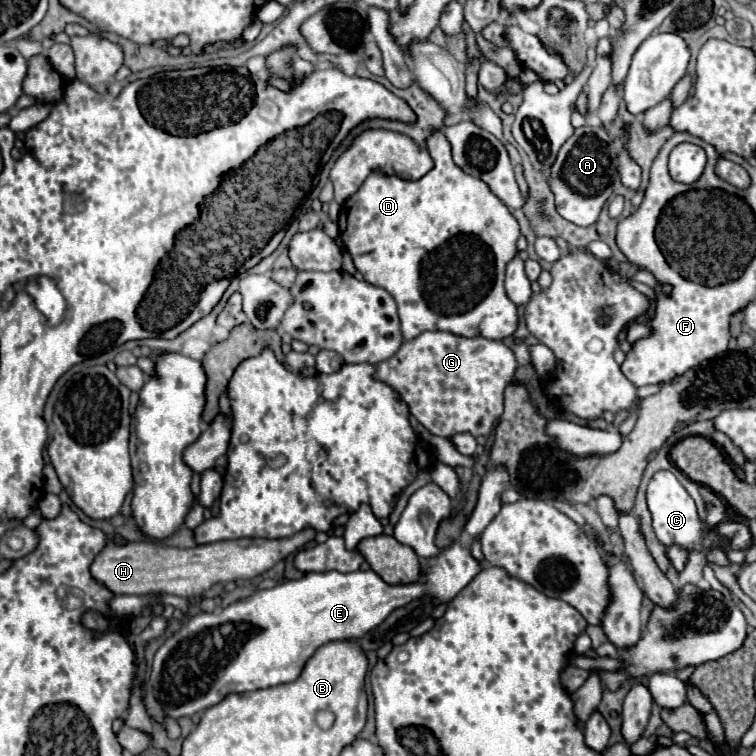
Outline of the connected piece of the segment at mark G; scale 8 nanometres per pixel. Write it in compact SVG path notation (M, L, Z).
M422 332L414 340L402 344L402 348L390 360L374 366L374 378L394 388L408 404L410 414L428 428L434 436L452 436L456 432L472 432L472 436L488 436L494 422L504 410L504 388L512 382L516 370L516 358L508 346L498 340L482 336L464 338L450 332Z

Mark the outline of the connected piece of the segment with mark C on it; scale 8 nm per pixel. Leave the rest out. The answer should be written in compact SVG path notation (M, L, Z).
M658 470L650 484L648 484L648 508L652 512L654 518L654 532L656 538L660 540L662 546L670 548L670 546L680 546L684 550L700 550L706 552L710 548L722 548L724 552L728 550L748 550L754 544L754 536L748 528L748 524L744 520L732 520L732 518L724 518L718 528L710 528L706 520L702 520L698 516L696 504L692 500L692 496L686 492L686 488L678 482L676 474L668 472L668 470Z

